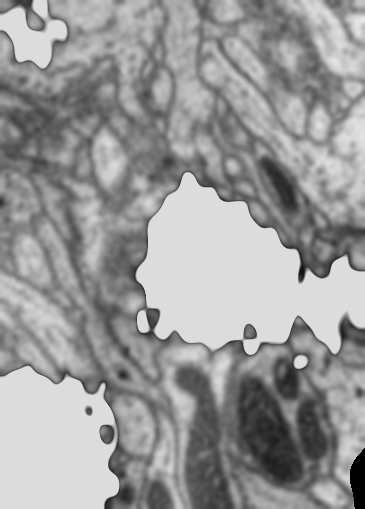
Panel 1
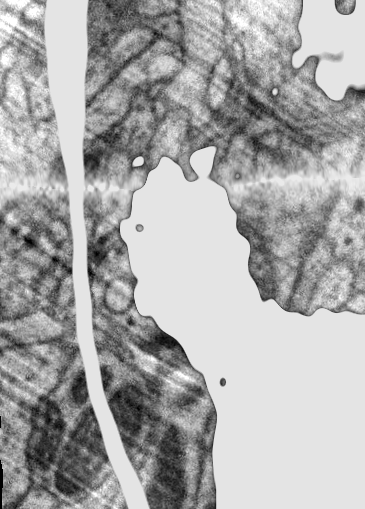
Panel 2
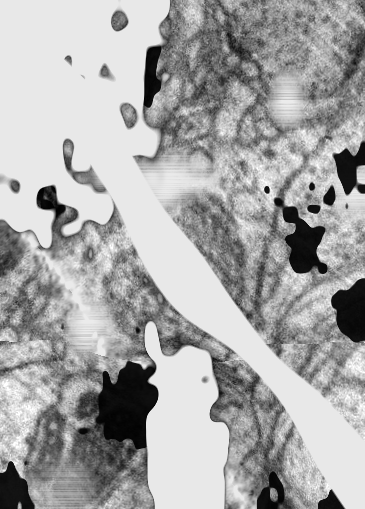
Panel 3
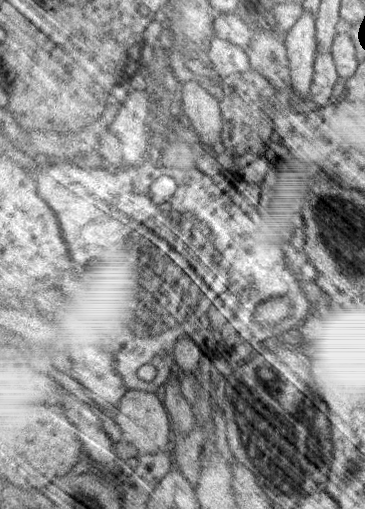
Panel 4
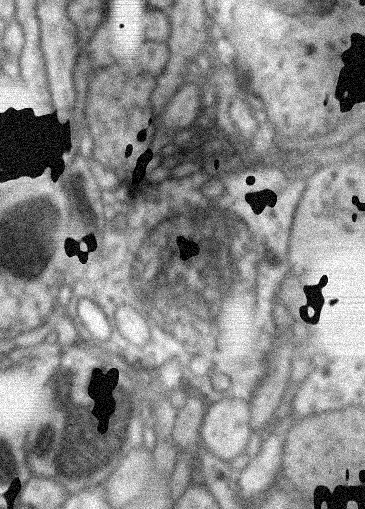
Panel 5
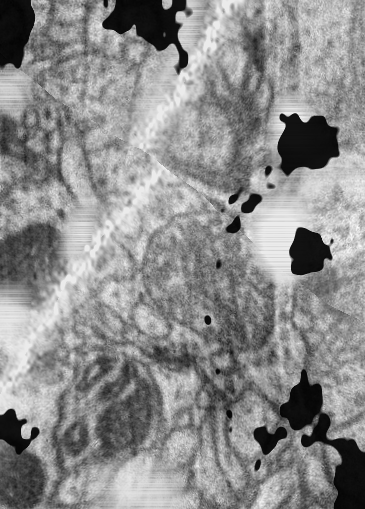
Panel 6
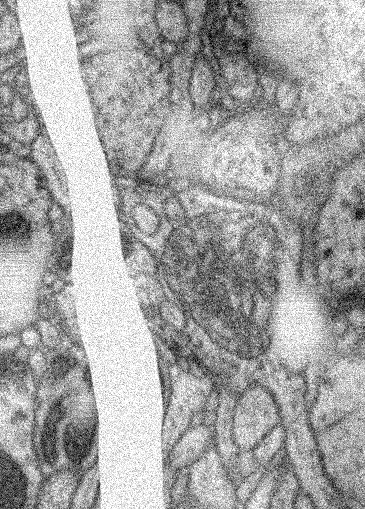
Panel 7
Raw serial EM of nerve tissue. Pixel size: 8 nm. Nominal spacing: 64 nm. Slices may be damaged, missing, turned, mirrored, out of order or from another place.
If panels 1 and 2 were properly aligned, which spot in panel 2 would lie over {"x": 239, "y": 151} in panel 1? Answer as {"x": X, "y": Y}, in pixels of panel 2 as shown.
{"x": 132, "y": 142}

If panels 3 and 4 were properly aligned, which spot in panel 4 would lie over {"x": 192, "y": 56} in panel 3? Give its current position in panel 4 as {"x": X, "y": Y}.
{"x": 180, "y": 81}

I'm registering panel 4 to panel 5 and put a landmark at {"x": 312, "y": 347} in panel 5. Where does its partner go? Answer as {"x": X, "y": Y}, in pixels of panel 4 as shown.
{"x": 51, "y": 349}

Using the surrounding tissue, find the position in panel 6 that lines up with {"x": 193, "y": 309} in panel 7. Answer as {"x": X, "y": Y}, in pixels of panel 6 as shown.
{"x": 177, "y": 309}

